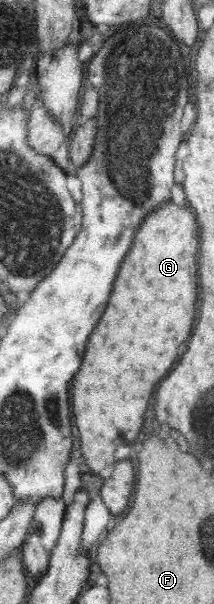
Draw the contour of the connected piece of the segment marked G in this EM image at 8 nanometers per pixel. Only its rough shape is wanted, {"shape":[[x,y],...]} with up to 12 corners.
{"shape":[[137,226],[72,380],[95,475],[190,338],[198,226]]}

